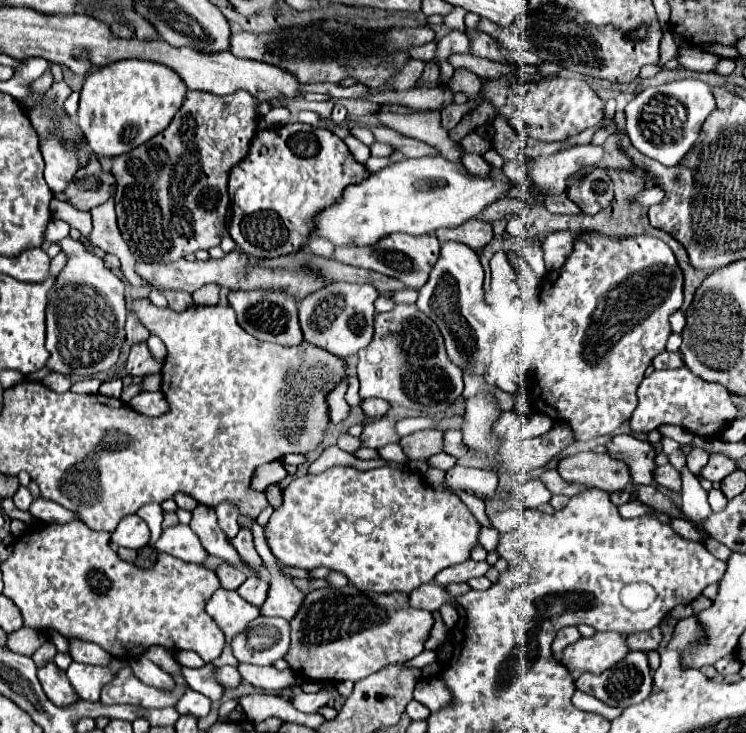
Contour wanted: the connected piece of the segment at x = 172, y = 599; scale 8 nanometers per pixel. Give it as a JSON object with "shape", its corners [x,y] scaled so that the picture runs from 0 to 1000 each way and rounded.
{"shape":[[[98,709],[98,712],[90,712],[90,715],[66,715],[55,723],[44,723],[44,726],[34,726],[28,729],[25,734],[20,734],[17,739],[17,753],[15,759],[1,767],[1,778],[4,778],[4,810],[17,819],[17,824],[25,829],[28,840],[31,840],[31,854],[36,857],[44,857],[44,859],[52,859],[52,862],[66,862],[66,859],[74,859],[79,862],[84,870],[90,873],[111,873],[111,876],[125,876],[125,879],[133,879],[138,887],[143,887],[151,898],[162,898],[165,903],[176,903],[181,898],[186,898],[200,881],[218,881],[224,887],[259,887],[264,889],[275,903],[286,903],[296,889],[299,889],[299,881],[302,881],[302,865],[299,859],[291,854],[291,849],[277,840],[275,835],[275,821],[283,816],[283,810],[296,799],[294,797],[294,789],[288,786],[286,778],[277,778],[272,769],[251,769],[251,767],[243,767],[240,761],[232,761],[227,756],[213,756],[209,769],[204,775],[184,775],[181,769],[173,769],[173,767],[165,767],[157,753],[146,745],[146,726],[125,726],[122,720],[117,720],[111,712],[106,709]]]}

